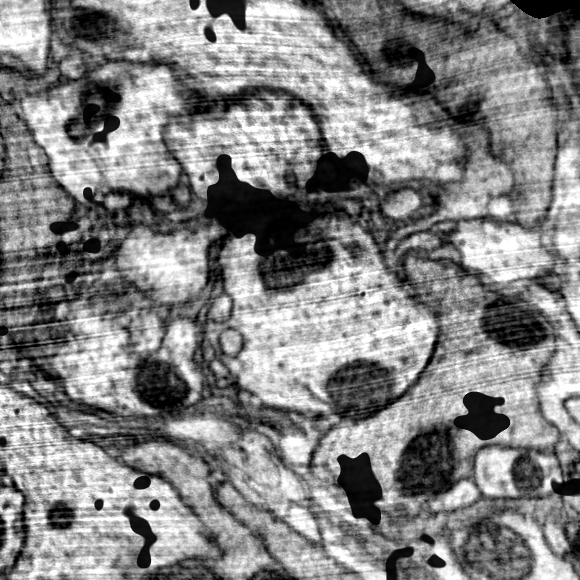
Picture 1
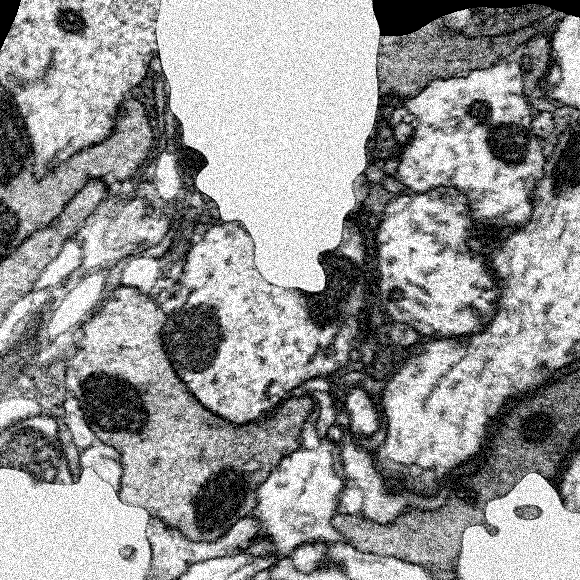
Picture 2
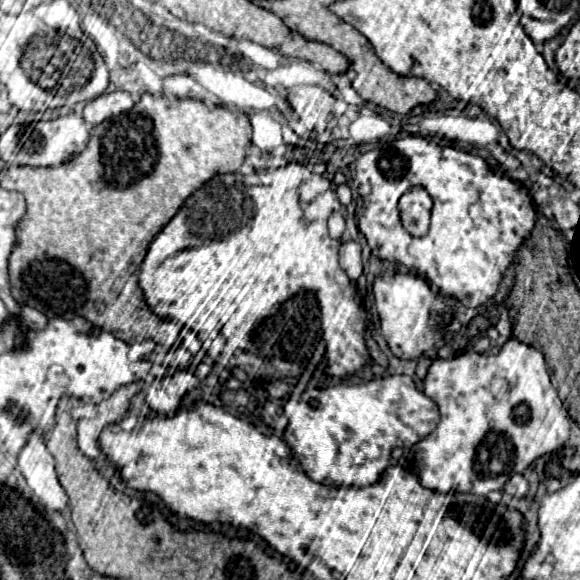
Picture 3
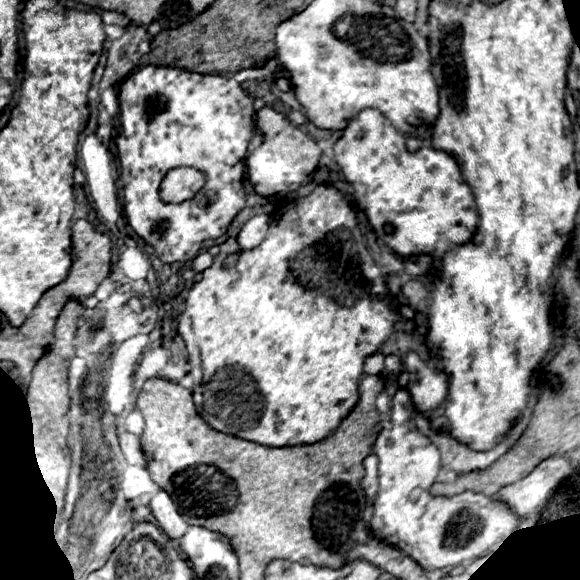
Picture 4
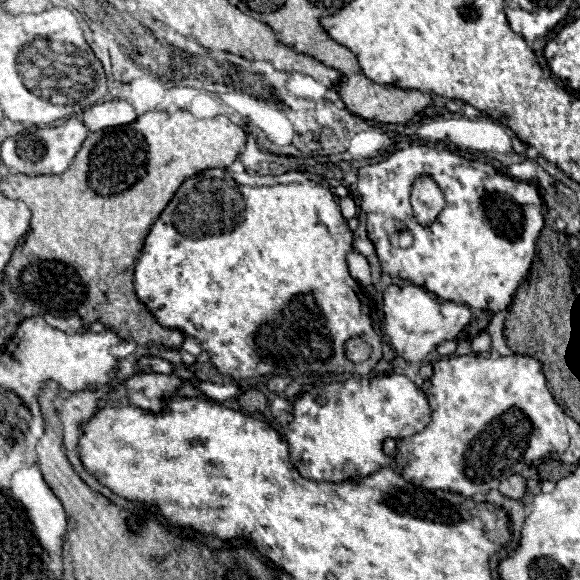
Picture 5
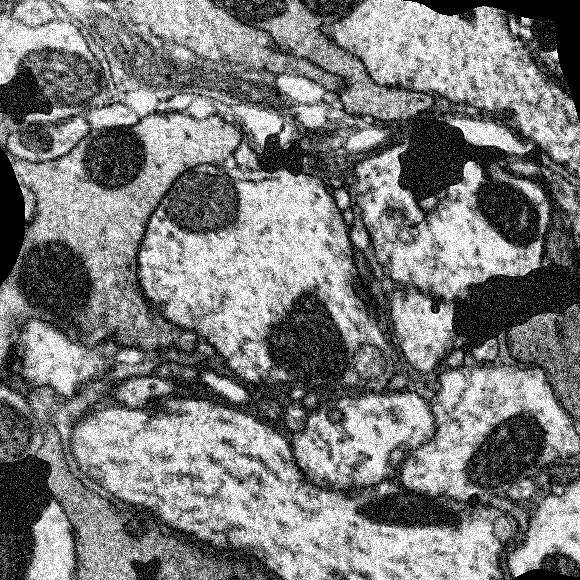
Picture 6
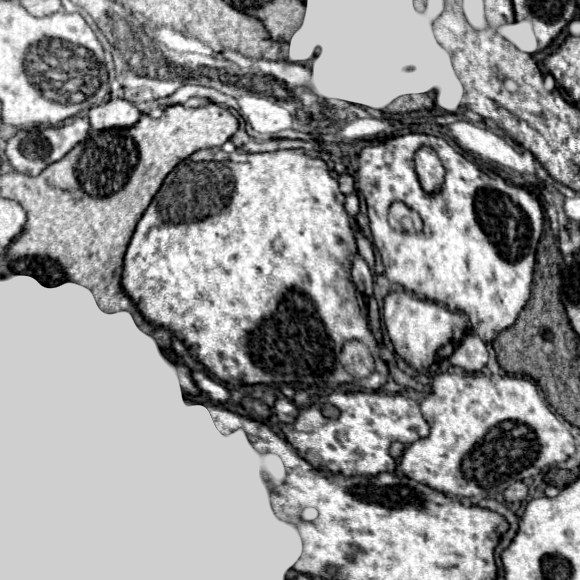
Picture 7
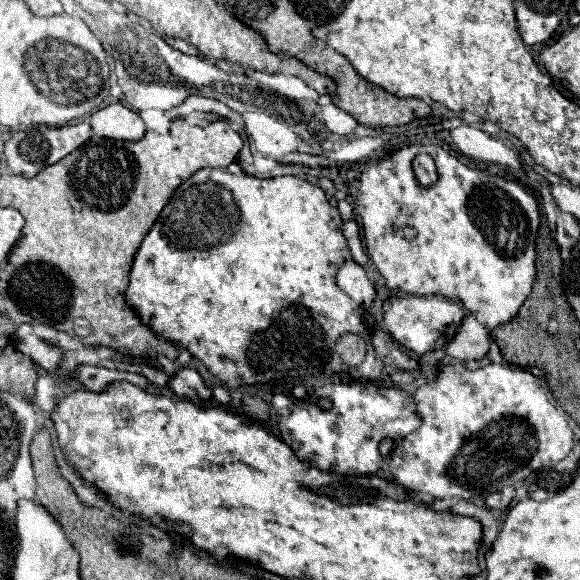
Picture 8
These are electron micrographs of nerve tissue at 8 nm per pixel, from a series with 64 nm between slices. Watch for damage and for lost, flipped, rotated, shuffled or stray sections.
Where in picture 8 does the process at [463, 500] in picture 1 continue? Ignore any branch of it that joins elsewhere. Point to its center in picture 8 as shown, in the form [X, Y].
[115, 123]

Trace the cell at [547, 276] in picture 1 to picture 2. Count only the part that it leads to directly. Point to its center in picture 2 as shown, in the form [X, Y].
[262, 548]

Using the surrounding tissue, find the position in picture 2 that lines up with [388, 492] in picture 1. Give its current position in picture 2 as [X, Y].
[80, 361]

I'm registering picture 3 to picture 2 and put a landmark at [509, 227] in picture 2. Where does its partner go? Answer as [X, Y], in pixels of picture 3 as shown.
[424, 476]

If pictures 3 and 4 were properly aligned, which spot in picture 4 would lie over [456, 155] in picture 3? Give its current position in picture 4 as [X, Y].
[123, 171]

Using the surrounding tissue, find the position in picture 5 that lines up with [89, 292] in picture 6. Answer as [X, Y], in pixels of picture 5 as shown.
[82, 297]

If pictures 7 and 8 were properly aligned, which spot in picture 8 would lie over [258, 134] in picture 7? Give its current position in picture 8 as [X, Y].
[264, 154]

